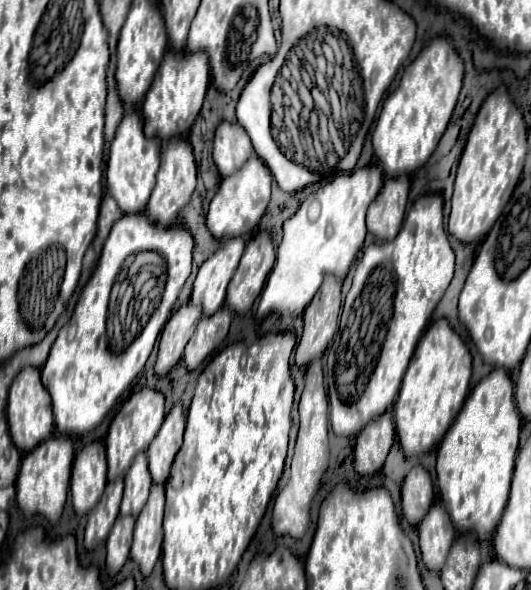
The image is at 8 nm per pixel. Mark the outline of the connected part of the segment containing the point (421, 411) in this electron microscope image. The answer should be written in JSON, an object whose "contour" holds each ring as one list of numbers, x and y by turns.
{"contour":[[446,319,434,321,420,337,394,405,400,447,408,457,434,449,458,415,470,389,472,357,460,335]]}

